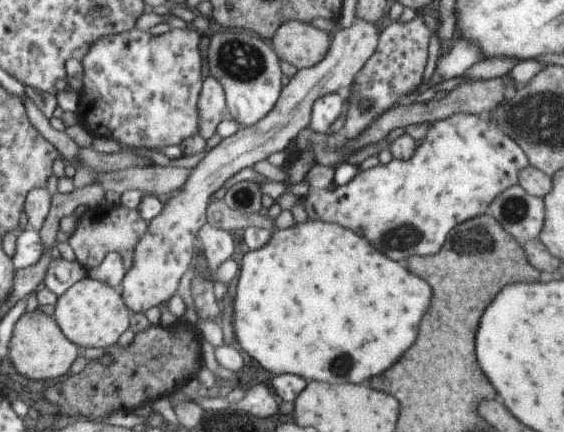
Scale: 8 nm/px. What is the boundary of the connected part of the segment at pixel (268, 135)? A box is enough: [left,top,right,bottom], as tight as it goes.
[119,19,379,314]

